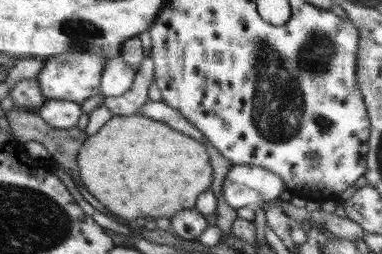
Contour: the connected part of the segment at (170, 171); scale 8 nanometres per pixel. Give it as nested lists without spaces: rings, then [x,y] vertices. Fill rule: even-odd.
[[[138,113],[108,120],[96,134],[87,137],[77,158],[81,184],[110,212],[130,222],[133,221],[132,218],[140,218],[144,214],[164,214],[166,218],[170,218],[184,208],[195,206],[198,195],[206,192],[212,184],[210,162],[205,146],[198,140]]]

